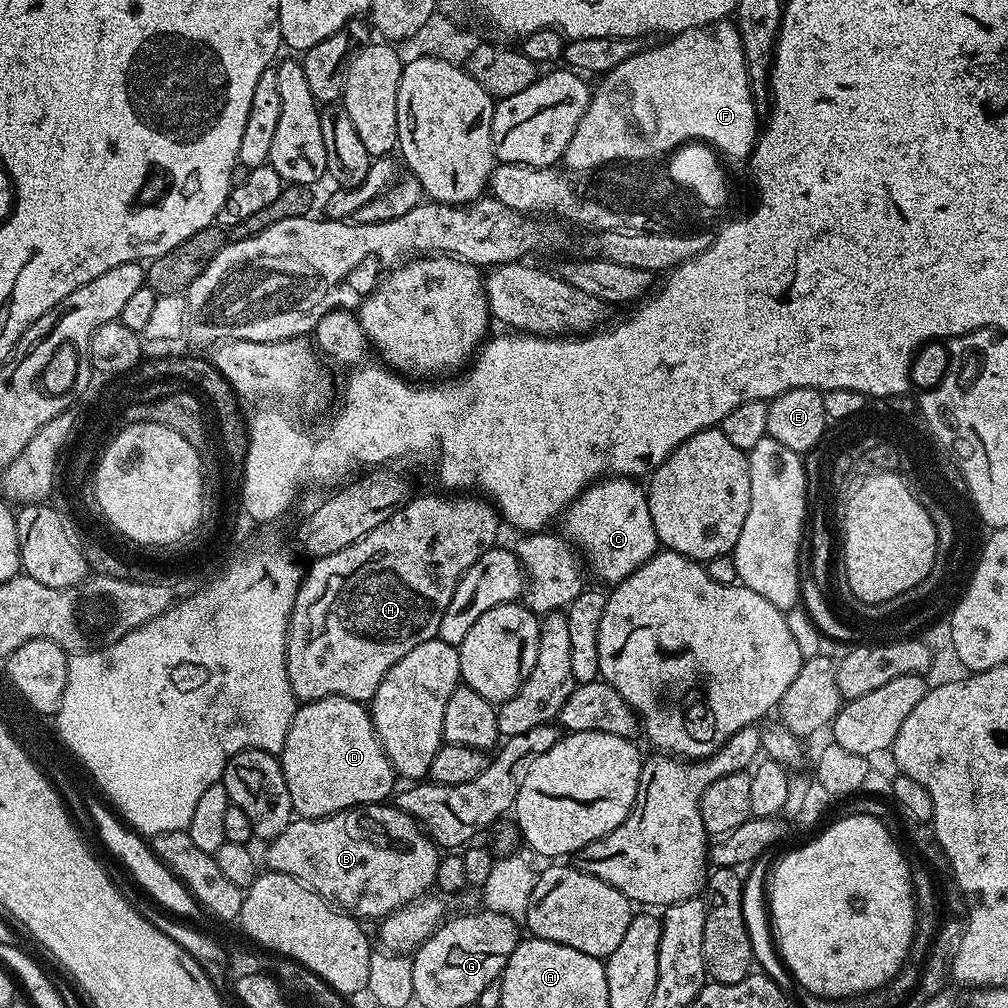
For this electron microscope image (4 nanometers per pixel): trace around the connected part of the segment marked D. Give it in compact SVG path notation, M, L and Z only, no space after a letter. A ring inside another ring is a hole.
M327 696L301 703L296 709L278 759L286 778L292 811L297 817L306 820L321 820L323 816L333 816L347 808L387 801L398 783L390 758L382 750L380 739L376 736L371 711L361 701L345 696Z

